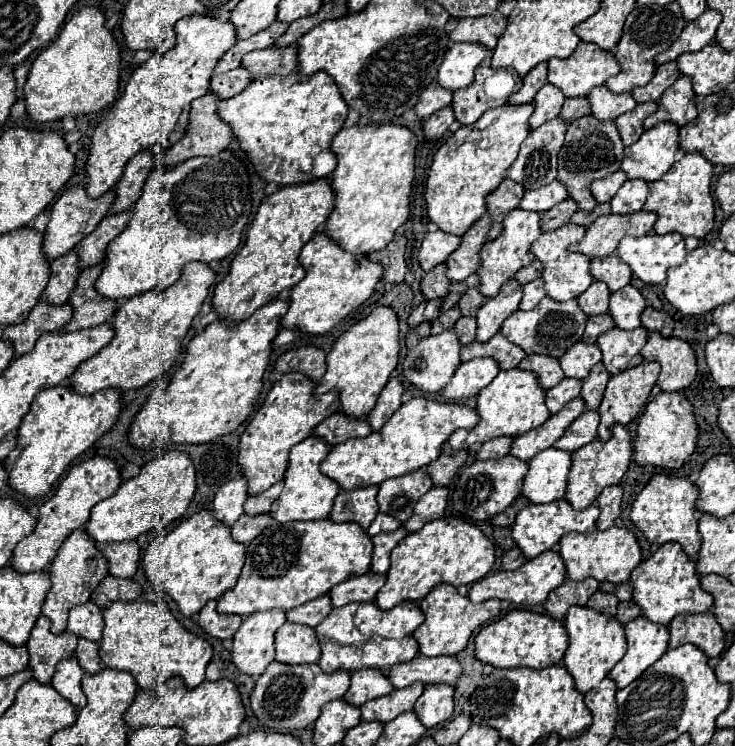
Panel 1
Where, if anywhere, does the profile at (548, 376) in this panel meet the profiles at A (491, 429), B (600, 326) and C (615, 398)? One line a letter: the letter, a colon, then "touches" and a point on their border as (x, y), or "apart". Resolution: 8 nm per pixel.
A: touches (536, 374)
B: apart
C: apart

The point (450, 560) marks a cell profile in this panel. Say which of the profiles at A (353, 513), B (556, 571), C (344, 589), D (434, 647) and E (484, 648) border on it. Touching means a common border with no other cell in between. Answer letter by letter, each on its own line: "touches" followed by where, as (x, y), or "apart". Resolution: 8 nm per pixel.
A: apart
B: touches (480, 579)
C: touches (380, 587)
D: touches (435, 586)
E: apart

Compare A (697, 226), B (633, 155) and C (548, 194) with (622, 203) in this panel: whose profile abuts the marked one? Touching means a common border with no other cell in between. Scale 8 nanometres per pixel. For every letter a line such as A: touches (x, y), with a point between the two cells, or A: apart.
A: touches (646, 197)
B: touches (640, 178)
C: apart

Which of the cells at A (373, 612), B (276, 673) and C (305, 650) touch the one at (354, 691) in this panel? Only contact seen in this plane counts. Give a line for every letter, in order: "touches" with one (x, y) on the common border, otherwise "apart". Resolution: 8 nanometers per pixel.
A: touches (370, 666)
B: touches (349, 684)
C: apart

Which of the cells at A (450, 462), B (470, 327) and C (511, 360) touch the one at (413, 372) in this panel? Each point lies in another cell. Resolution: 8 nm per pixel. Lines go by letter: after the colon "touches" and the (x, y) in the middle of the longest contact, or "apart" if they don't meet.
A: apart
B: touches (457, 335)
C: touches (459, 354)

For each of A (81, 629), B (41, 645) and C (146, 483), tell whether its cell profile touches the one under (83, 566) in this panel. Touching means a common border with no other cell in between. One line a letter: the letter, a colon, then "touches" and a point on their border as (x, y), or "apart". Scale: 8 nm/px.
A: touches (70, 609)
B: touches (51, 626)
C: touches (91, 537)

